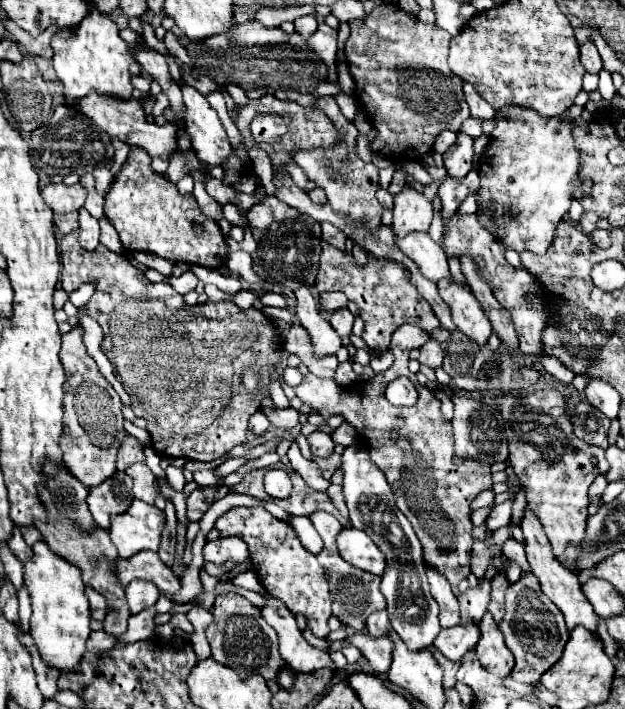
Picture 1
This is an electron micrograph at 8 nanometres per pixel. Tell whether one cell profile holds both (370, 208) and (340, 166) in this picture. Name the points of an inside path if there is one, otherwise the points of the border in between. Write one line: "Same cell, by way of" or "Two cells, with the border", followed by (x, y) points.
Same cell, by way of (353, 187)

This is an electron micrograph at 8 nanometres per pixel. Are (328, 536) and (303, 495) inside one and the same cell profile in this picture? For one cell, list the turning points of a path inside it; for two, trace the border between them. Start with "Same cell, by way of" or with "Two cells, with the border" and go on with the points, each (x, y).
Two cells, with the border (309, 517), (315, 512), (325, 511), (338, 518), (344, 527)

